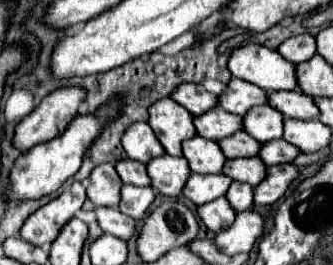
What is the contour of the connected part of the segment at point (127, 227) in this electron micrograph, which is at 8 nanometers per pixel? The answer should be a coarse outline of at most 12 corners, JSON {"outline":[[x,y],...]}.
{"outline":[[96,207],[104,233],[128,241],[136,221],[118,209]]}

